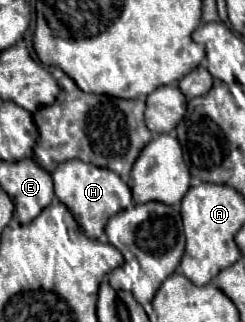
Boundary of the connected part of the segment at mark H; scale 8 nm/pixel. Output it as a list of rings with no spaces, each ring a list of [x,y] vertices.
[[[72,159],[58,165],[58,169],[52,173],[52,179],[54,179],[56,197],[70,209],[70,213],[74,215],[74,219],[90,239],[100,239],[104,235],[104,227],[108,219],[118,211],[130,209],[134,205],[128,185],[114,171],[104,167],[96,167],[96,165]]]

